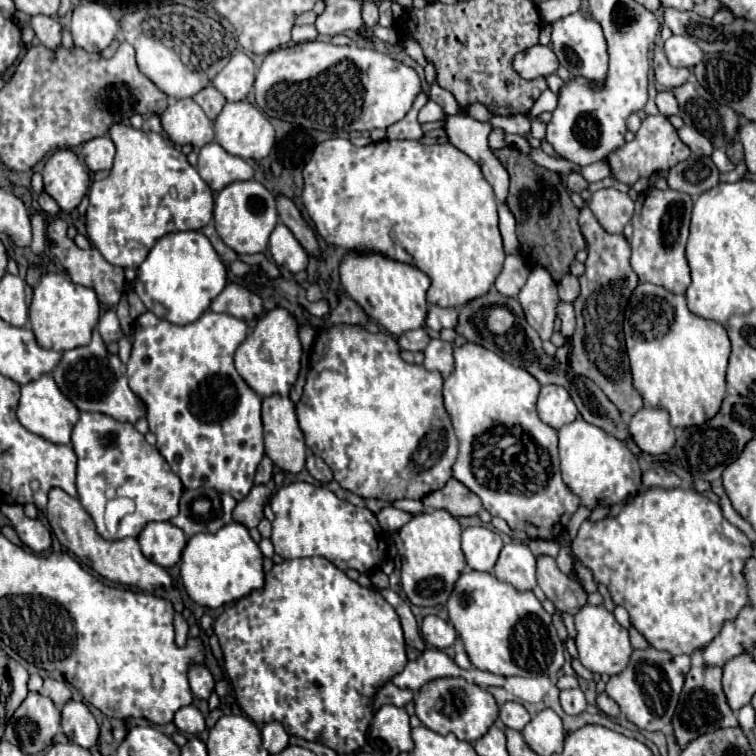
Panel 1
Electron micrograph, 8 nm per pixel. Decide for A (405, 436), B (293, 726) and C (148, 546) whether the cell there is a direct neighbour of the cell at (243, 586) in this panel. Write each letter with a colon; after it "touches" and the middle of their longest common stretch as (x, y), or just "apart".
A: apart
B: touches (250, 593)
C: touches (181, 550)

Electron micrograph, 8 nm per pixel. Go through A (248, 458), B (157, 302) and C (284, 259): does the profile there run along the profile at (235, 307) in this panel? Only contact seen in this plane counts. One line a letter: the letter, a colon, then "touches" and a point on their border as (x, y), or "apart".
A: touches (227, 313)
B: touches (217, 294)
C: apart

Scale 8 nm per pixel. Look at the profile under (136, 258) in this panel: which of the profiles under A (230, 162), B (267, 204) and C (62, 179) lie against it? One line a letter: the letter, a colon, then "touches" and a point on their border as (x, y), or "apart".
A: touches (203, 180)
B: touches (213, 208)
C: touches (88, 188)

